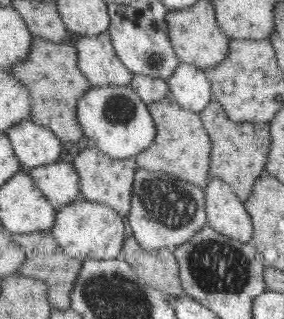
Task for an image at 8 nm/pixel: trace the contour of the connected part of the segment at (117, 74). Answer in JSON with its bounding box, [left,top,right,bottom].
[70,32,134,86]

